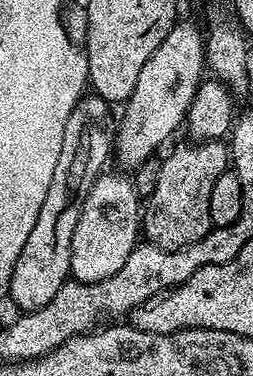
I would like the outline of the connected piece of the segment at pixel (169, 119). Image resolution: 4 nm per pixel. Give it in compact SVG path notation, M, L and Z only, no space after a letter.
M176 22L169 34L165 34L165 42L161 42L161 46L153 50L149 62L141 66L137 86L133 86L133 94L125 101L123 120L121 116L115 133L113 156L116 161L119 159L124 164L124 169L134 170L141 162L152 159L156 155L155 151L178 128L180 131L205 76L204 39L200 29L198 32L191 24Z

